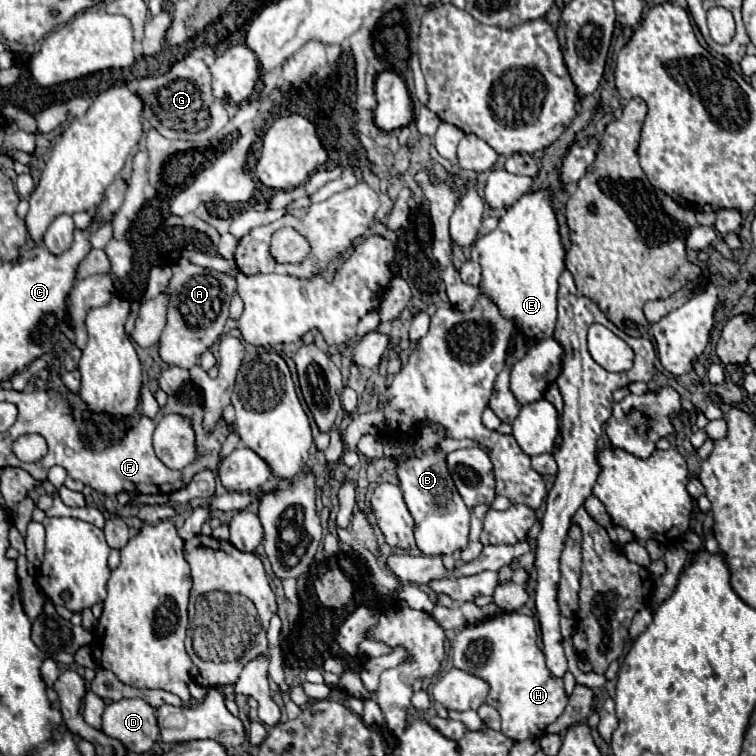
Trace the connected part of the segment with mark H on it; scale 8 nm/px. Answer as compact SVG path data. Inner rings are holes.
M514 611L500 613L478 625L464 627L452 641L452 661L456 669L488 683L490 691L486 703L500 713L502 733L514 741L530 737L540 739L546 733L546 727L554 723L568 705L562 679L550 675L544 665L536 623L530 615Z

